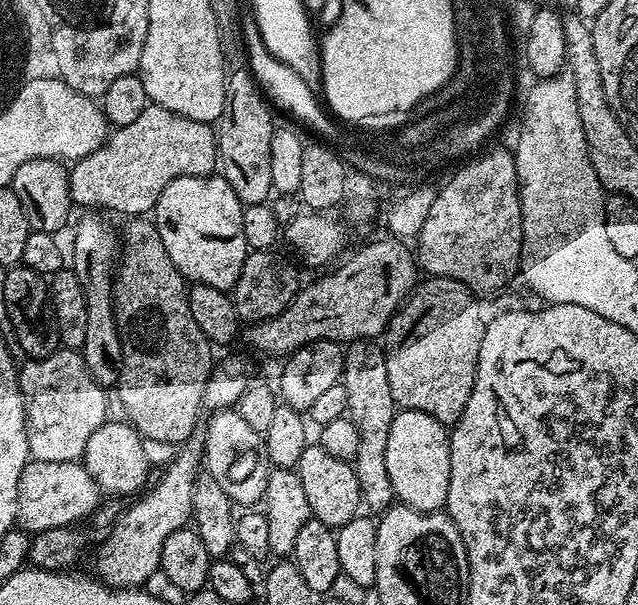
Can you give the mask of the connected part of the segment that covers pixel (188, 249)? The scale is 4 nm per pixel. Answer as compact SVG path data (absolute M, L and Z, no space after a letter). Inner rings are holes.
M222 174L177 177L161 193L153 212L155 228L161 233L165 253L192 284L213 285L230 292L241 277L249 254L241 217L245 204L233 193Z

